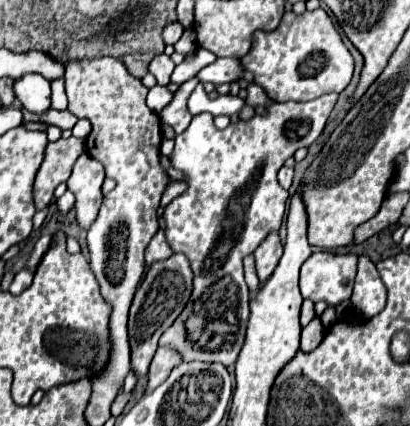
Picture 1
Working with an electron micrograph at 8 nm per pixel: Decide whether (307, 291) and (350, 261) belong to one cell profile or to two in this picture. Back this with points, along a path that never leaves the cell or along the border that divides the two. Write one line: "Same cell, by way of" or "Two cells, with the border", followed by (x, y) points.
Same cell, by way of (310, 283), (333, 264)

